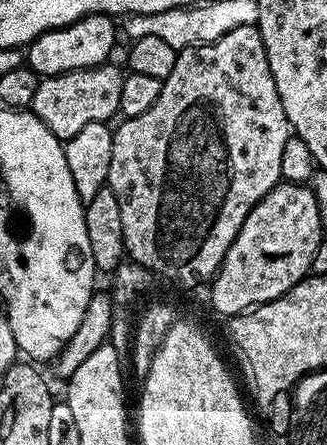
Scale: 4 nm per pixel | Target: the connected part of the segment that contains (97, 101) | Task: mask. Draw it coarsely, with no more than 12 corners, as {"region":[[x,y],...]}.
{"region":[[123,68],[39,78],[29,110],[57,139],[119,114]]}

